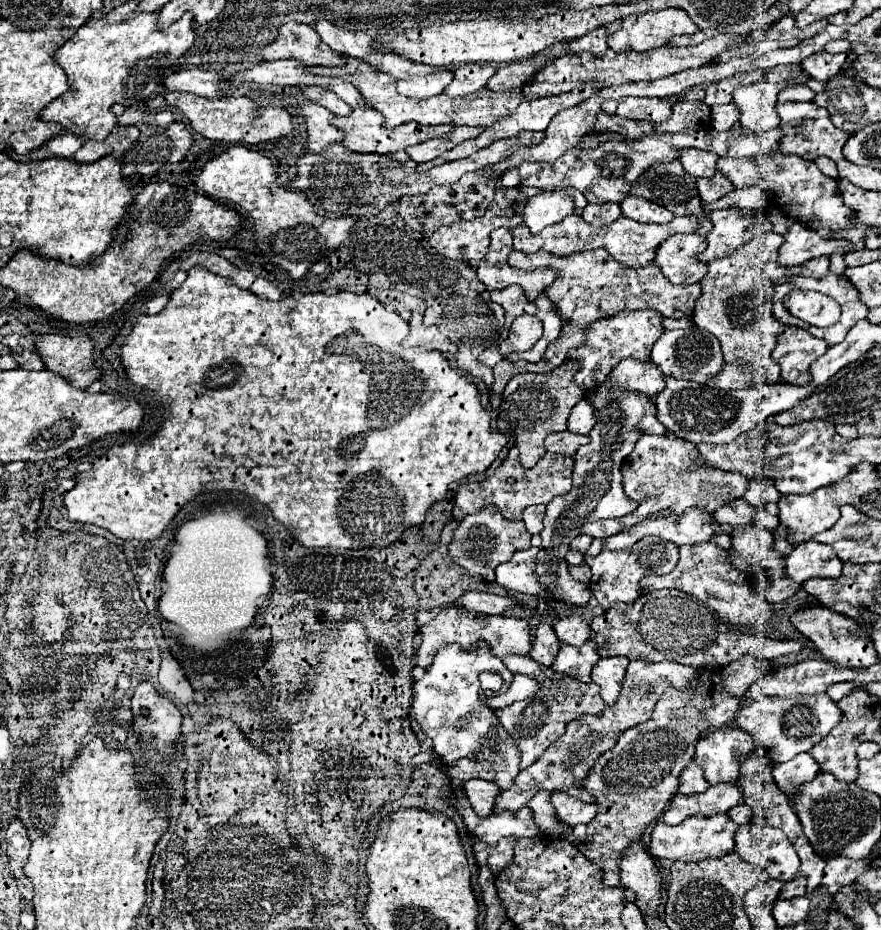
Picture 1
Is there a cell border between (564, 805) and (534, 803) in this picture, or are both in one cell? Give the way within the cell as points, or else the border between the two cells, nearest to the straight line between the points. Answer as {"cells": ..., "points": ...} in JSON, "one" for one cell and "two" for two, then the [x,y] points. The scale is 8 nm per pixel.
{"cells":"two","points":[[551,793],[550,799],[555,814],[557,815],[557,818],[562,823],[564,823],[564,825],[566,825],[566,827],[568,827],[570,830]]}

